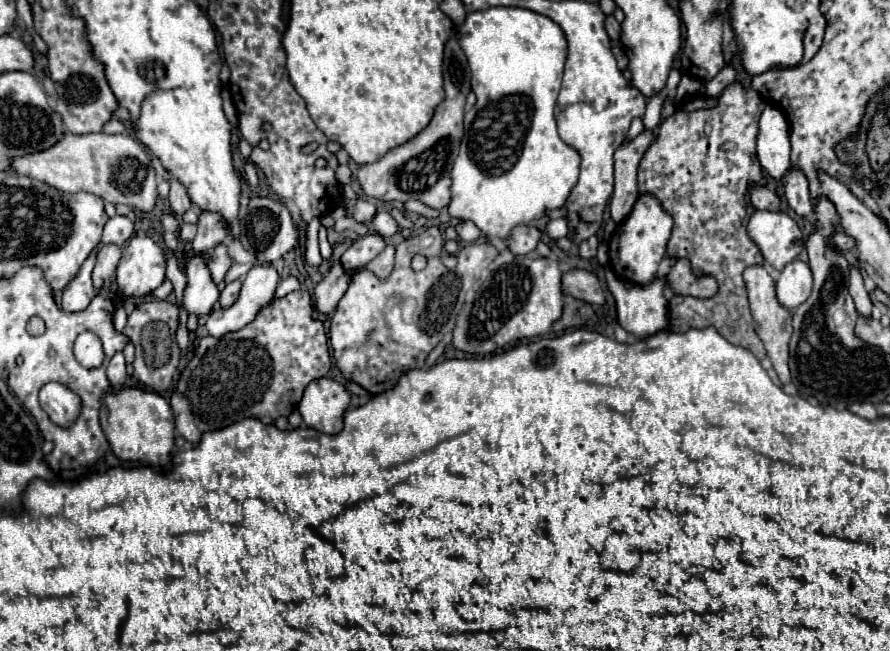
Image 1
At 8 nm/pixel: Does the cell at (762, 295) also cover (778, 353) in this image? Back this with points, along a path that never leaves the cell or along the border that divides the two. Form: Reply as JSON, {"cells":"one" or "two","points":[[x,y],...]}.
{"cells":"one","points":[[773,324]]}

